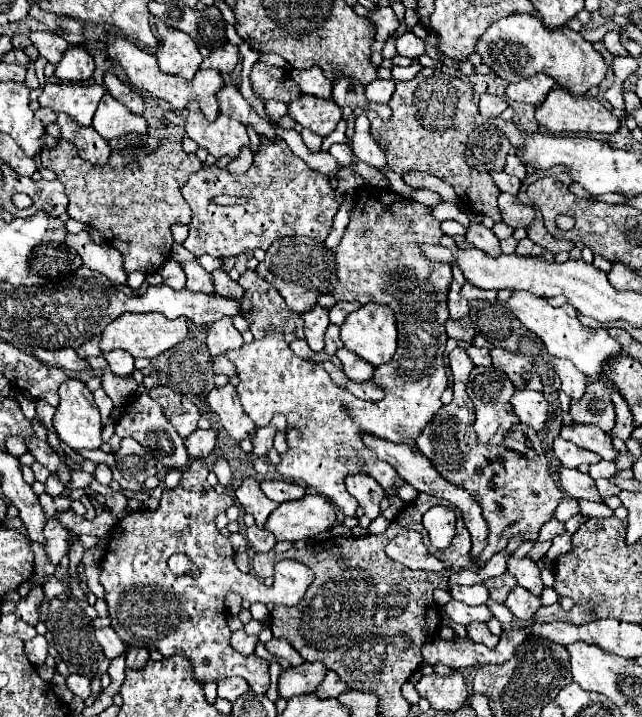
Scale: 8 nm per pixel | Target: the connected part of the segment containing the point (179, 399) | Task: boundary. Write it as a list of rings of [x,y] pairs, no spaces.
[[[165,386],[151,388],[149,396],[159,402],[165,418],[175,426],[175,430],[179,432],[181,438],[187,438],[191,432],[197,430],[199,410],[189,398],[173,392],[171,388],[165,388]]]

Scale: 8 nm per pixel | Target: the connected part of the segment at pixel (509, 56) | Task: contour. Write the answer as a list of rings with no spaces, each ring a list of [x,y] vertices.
[[[513,14],[493,22],[493,26],[489,26],[489,30],[485,30],[485,34],[477,40],[477,54],[483,64],[511,84],[543,72],[571,94],[585,94],[607,74],[603,56],[587,40],[583,40],[579,32],[573,32],[567,26],[545,28],[543,22],[531,14]]]

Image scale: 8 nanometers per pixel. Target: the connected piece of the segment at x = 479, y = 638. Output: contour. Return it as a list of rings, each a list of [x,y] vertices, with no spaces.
[[[471,622],[471,624],[467,624],[465,628],[467,628],[467,636],[469,636],[473,642],[481,642],[481,644],[485,644],[485,646],[489,646],[489,648],[495,648],[497,642],[499,642],[499,638],[489,632],[487,624]]]

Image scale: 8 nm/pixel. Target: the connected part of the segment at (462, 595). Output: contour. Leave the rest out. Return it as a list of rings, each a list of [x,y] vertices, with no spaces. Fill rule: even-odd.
[[[485,584],[459,586],[459,590],[457,590],[457,586],[455,586],[455,588],[451,590],[451,596],[453,596],[455,600],[461,600],[461,602],[465,602],[465,604],[475,606],[475,604],[485,604],[485,602],[487,602],[489,590],[487,590]]]

